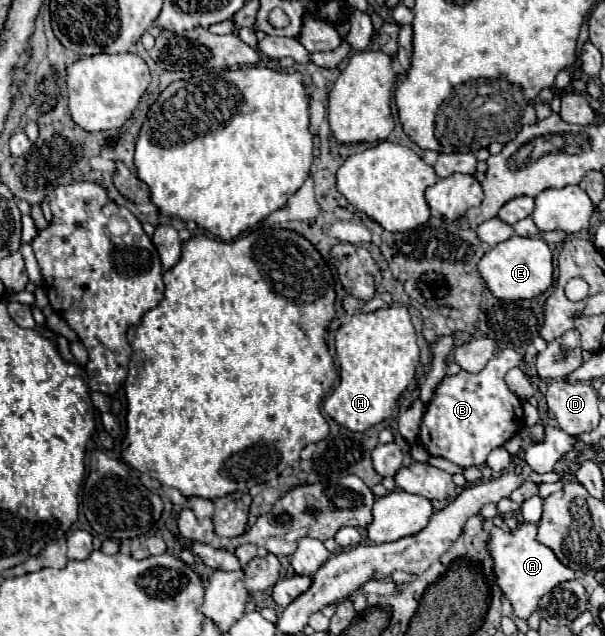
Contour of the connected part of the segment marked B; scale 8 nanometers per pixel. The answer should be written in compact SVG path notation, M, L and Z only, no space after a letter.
M505 348L505 350L499 350L479 374L469 374L461 370L457 376L445 376L443 382L437 386L433 400L427 404L427 412L423 416L423 424L419 432L419 442L427 448L427 452L431 456L447 458L463 468L483 466L487 460L487 454L493 448L499 448L509 438L513 438L523 426L523 406L521 406L521 400L507 388L505 374L519 364L521 364L521 356L513 348Z

